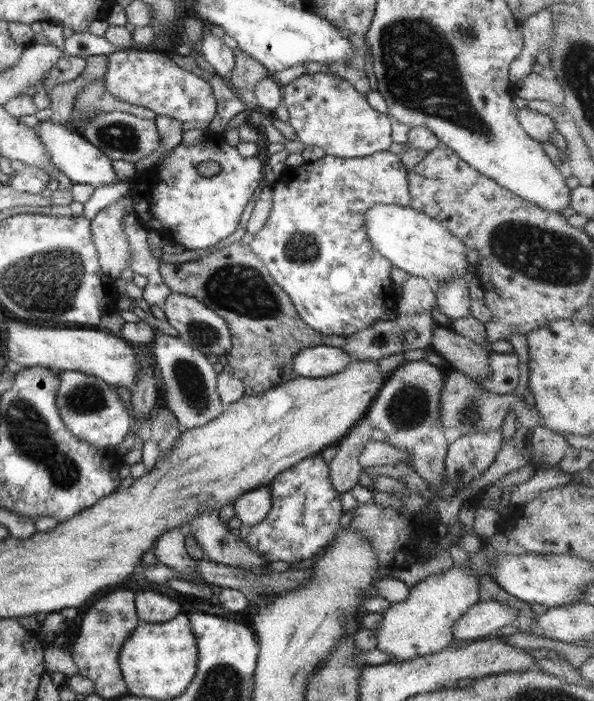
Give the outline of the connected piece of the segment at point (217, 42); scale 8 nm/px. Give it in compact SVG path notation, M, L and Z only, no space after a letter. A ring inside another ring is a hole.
M212 33L202 37L199 43L199 53L204 55L206 62L214 68L218 76L226 76L235 69L233 50L227 47L220 37Z

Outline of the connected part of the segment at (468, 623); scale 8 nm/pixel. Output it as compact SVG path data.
M481 600L469 609L453 626L454 641L496 635L500 628L515 625L519 610L510 603L497 600Z

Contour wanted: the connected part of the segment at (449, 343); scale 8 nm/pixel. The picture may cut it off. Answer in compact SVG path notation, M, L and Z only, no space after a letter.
M437 324L433 329L430 349L445 360L446 366L462 371L471 379L483 378L491 371L489 356L492 352Z

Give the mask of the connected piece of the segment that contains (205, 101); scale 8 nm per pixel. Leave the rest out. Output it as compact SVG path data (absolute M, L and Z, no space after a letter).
M138 48L111 52L107 57L103 80L106 90L116 98L180 122L197 122L196 128L201 129L207 129L216 116L216 98L210 83L178 66L166 53Z

